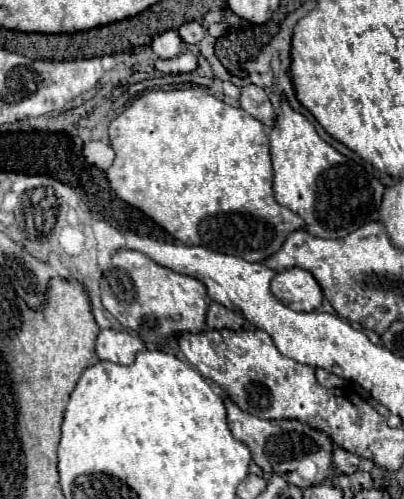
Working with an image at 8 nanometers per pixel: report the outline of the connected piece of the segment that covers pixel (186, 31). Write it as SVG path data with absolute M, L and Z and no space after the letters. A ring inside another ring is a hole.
M191 21L191 23L185 23L181 29L179 29L179 35L181 39L187 43L187 45L197 45L203 37L205 37L205 29L201 33L201 25L197 21Z

